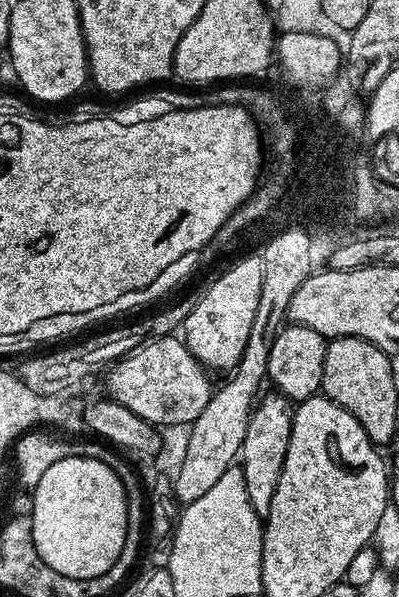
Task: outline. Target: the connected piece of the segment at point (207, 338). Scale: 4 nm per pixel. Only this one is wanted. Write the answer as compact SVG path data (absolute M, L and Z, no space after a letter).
M259 254L248 255L238 260L229 271L222 272L209 285L208 292L197 298L193 312L182 326L182 338L190 353L204 368L228 373L242 357L246 337L250 337L250 325L254 325L258 296L262 293L263 268L264 261Z

